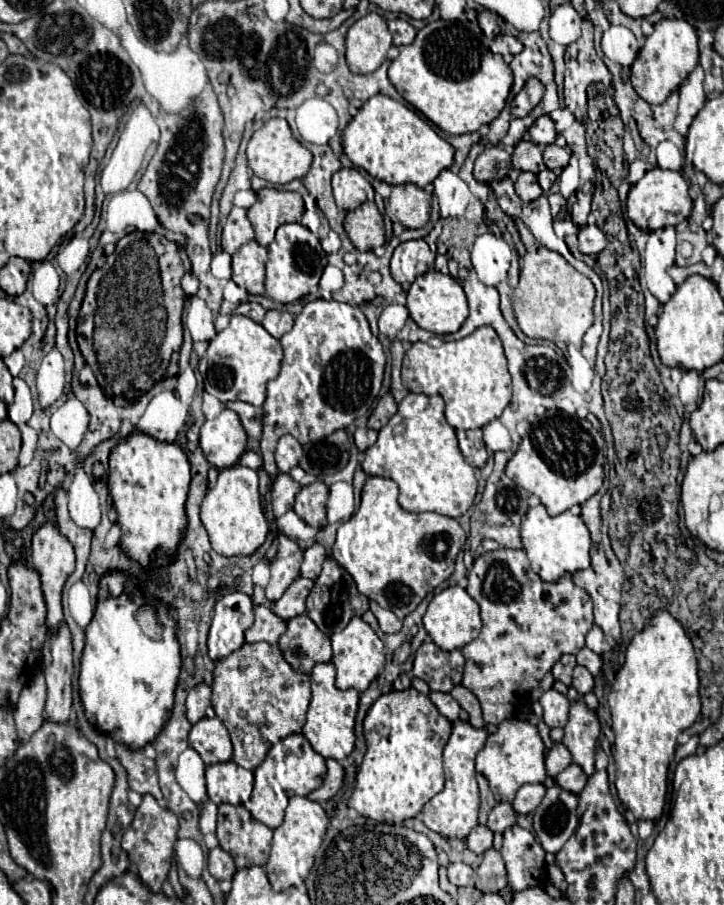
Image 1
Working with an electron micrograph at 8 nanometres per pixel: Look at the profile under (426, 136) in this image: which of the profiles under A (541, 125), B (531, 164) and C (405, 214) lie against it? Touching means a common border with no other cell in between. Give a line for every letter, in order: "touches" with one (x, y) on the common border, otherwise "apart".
A: apart
B: apart
C: touches (409, 182)

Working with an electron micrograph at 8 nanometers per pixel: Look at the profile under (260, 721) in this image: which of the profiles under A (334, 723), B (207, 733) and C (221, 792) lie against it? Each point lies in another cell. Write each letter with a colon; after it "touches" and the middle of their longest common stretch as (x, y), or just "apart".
A: touches (308, 704)
B: touches (228, 733)
C: touches (241, 766)

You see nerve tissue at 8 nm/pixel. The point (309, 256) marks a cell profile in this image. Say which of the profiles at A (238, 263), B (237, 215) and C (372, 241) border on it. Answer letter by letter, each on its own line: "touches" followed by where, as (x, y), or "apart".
A: touches (264, 271)
B: apart
C: apart

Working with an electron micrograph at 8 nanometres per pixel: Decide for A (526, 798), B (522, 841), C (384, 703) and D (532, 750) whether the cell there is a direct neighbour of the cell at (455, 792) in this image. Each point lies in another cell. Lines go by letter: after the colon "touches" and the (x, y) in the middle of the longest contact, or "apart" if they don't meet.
A: apart
B: apart
C: touches (442, 768)
D: touches (477, 753)

